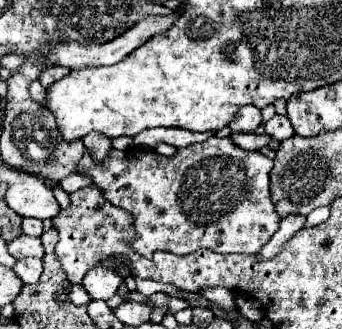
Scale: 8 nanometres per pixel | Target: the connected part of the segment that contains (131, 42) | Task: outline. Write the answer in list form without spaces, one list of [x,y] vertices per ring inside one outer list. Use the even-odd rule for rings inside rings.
[[[146,16],[144,20],[136,22],[132,28],[128,28],[128,32],[116,36],[116,40],[110,40],[106,44],[96,44],[96,46],[82,46],[82,44],[66,44],[66,46],[56,46],[50,50],[48,54],[48,64],[50,66],[68,66],[72,70],[78,68],[98,68],[98,66],[112,66],[116,62],[120,62],[124,56],[128,56],[132,50],[136,50],[138,46],[142,46],[148,38],[152,38],[154,34],[164,32],[168,26],[168,16]]]

